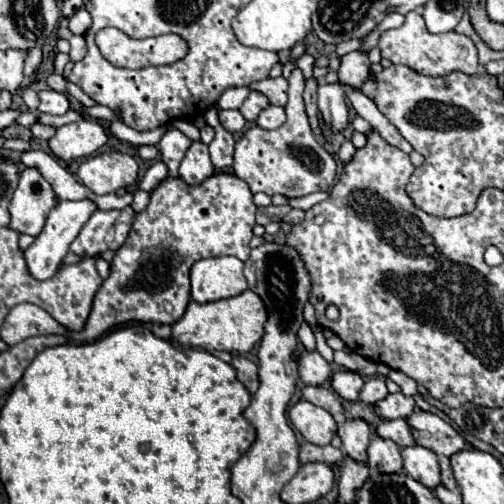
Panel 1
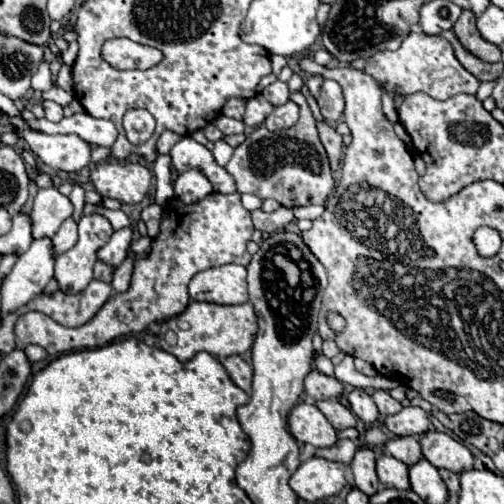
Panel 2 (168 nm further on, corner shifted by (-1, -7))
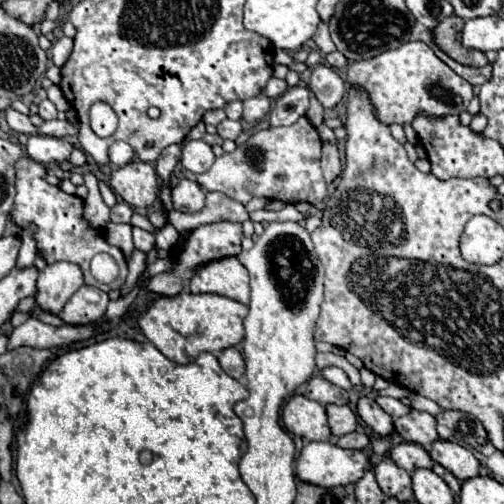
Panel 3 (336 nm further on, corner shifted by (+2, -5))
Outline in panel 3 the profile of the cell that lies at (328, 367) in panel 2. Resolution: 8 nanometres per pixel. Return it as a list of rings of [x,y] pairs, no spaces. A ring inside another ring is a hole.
[[[335,366],[325,368],[325,370],[323,370],[323,376],[325,376],[329,382],[333,382],[335,386],[343,388],[343,390],[351,390],[351,388],[353,388],[353,384],[349,382],[347,374],[345,374],[341,368],[335,368]]]

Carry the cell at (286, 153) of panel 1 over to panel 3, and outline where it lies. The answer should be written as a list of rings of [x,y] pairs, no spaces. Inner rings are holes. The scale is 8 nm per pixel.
[[[303,116],[291,126],[267,128],[253,134],[245,144],[237,146],[235,152],[223,154],[207,172],[197,174],[197,184],[207,192],[223,192],[241,204],[247,204],[257,196],[289,204],[309,202],[315,206],[327,196],[327,184],[323,180],[319,160],[321,138],[313,124]]]

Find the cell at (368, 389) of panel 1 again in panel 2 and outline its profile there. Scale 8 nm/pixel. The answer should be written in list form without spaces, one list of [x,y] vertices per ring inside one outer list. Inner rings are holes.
[[[374,390],[372,400],[374,400],[374,404],[378,406],[378,410],[380,410],[380,414],[382,414],[382,416],[396,414],[396,412],[400,412],[400,410],[402,410],[402,404],[400,404],[398,400],[394,400],[386,390]]]

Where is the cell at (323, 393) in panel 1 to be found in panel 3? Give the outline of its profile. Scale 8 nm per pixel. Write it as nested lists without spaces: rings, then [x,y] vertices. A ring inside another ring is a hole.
[[[327,404],[325,406],[327,416],[329,416],[329,426],[331,426],[331,434],[333,438],[341,438],[349,432],[353,432],[357,428],[357,416],[349,406],[335,406],[335,404]]]

